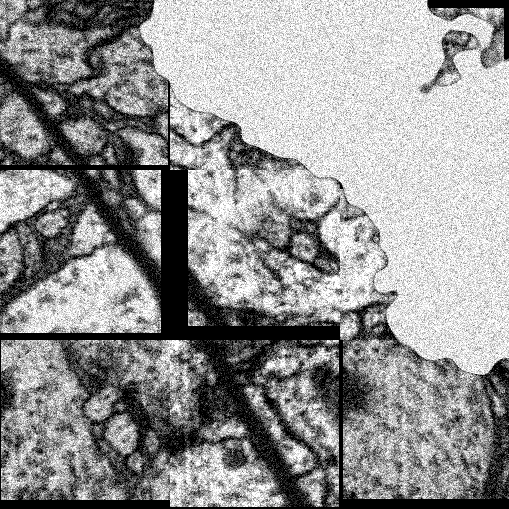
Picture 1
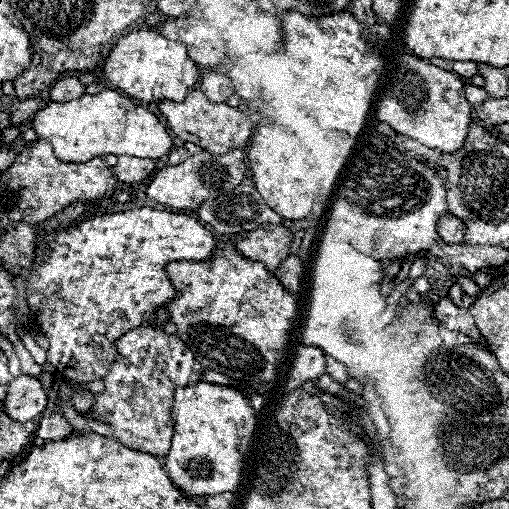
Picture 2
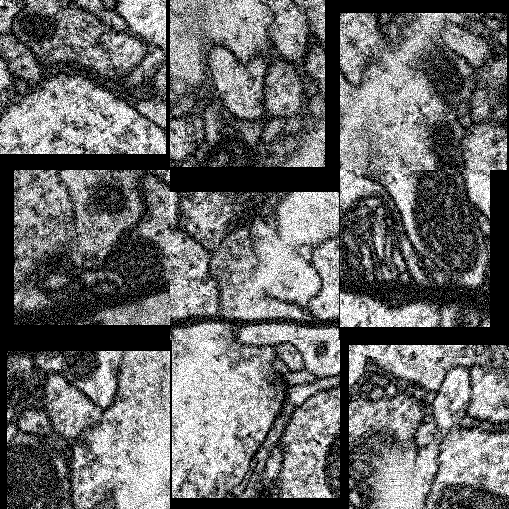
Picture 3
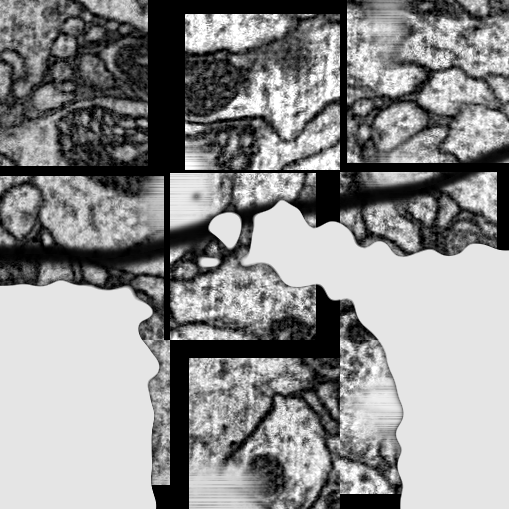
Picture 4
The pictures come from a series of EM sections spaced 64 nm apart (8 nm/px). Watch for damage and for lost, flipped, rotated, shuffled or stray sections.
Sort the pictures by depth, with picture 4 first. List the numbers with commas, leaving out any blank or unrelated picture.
4, 3, 1, 2

